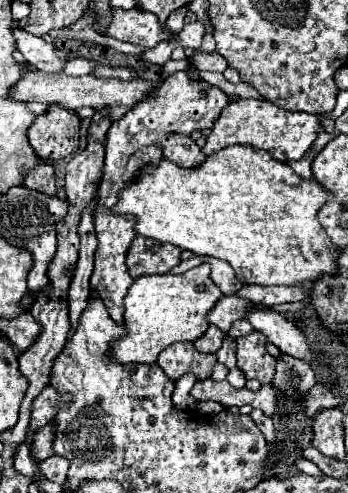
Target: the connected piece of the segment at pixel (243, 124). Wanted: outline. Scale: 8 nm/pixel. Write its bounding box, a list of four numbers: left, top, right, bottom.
[203,100,323,162]

